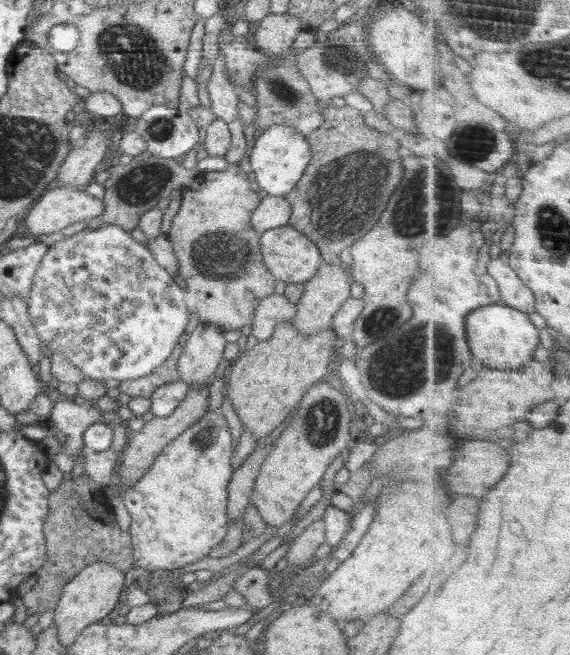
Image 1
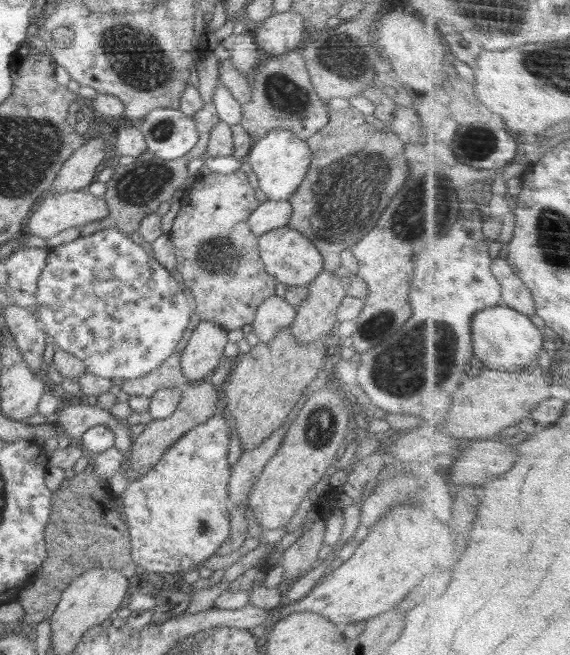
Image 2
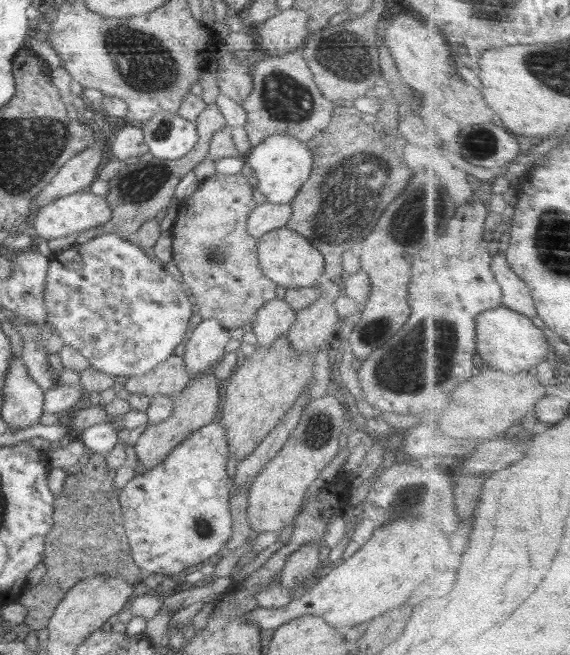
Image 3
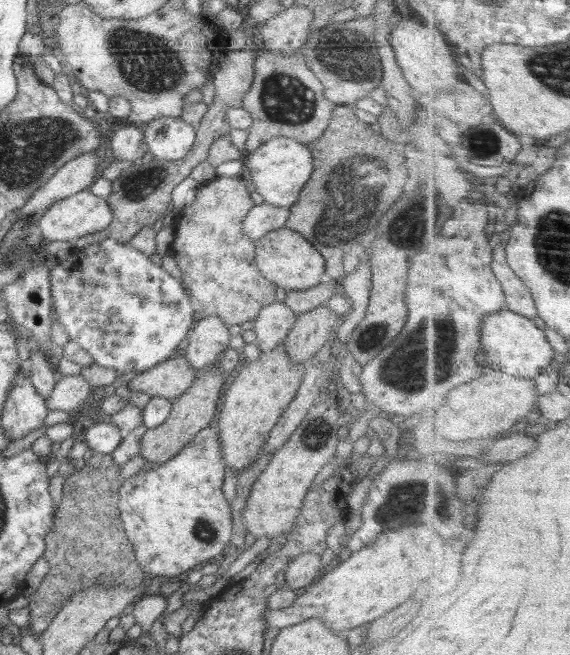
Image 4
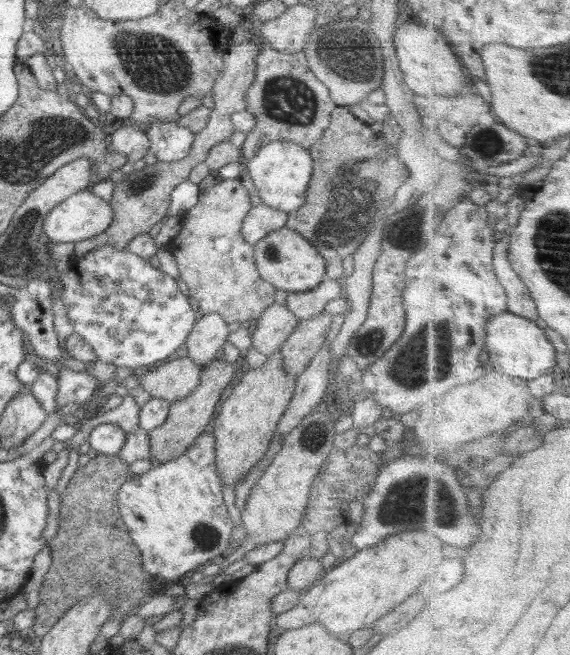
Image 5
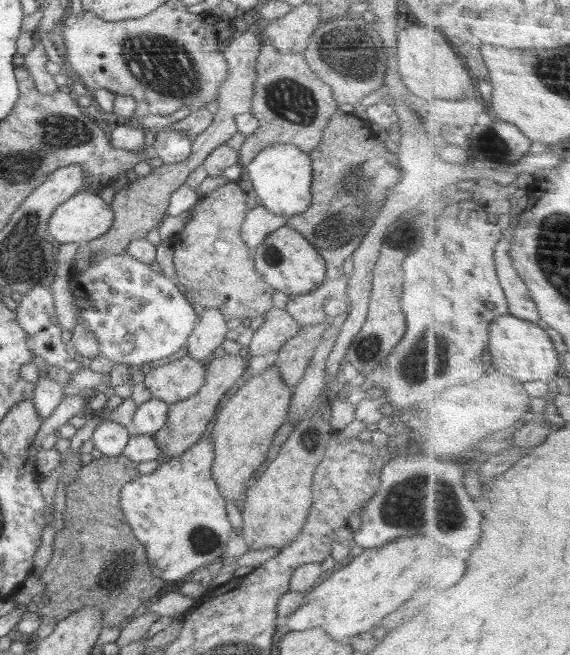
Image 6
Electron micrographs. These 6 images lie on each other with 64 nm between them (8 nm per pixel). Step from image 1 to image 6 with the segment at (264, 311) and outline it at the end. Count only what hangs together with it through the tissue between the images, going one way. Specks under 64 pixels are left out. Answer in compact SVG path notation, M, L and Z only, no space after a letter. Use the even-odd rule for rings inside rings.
M272 307L264 316L266 320L255 331L249 344L249 351L254 356L264 355L271 358L289 338L300 332L301 327L288 312L276 307Z

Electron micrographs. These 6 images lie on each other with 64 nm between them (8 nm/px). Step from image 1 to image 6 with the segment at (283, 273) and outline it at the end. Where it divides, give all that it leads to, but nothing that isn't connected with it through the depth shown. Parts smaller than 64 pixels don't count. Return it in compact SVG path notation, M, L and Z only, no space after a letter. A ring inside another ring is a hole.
M287 224L271 232L252 252L257 274L275 290L288 296L309 294L327 280L324 258L311 242Z

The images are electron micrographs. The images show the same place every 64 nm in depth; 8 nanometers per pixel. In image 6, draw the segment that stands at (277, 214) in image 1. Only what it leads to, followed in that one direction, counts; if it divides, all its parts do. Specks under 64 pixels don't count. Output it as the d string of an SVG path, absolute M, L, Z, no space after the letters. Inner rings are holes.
M258 203L255 208L249 209L242 223L242 240L248 246L248 250L254 252L271 232L278 230L286 222L286 217L274 214Z

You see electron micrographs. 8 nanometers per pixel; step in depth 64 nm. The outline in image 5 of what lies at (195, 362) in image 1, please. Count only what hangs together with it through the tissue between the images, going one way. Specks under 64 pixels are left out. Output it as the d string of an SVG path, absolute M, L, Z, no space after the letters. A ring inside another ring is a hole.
M212 312L196 322L186 339L187 356L201 368L222 356L229 330L220 314Z

